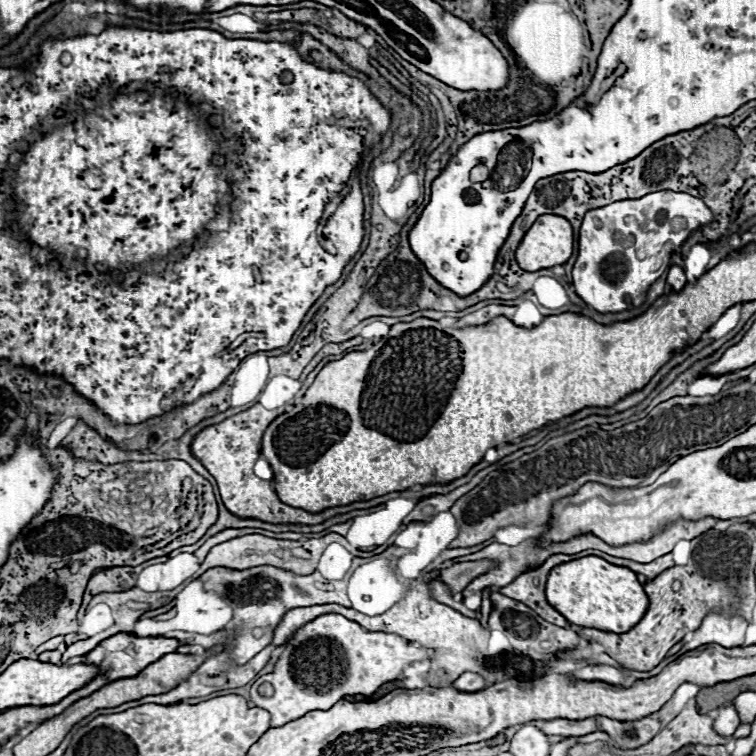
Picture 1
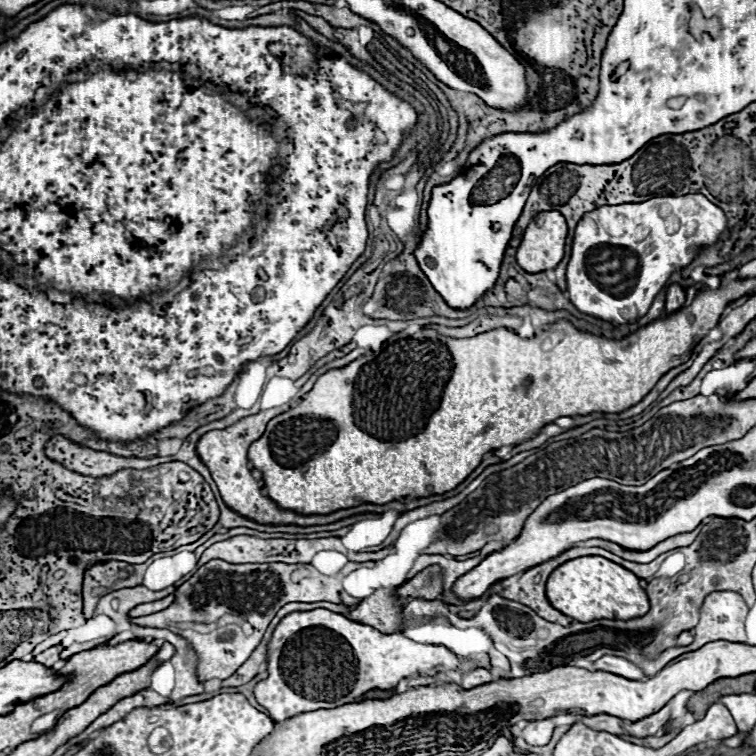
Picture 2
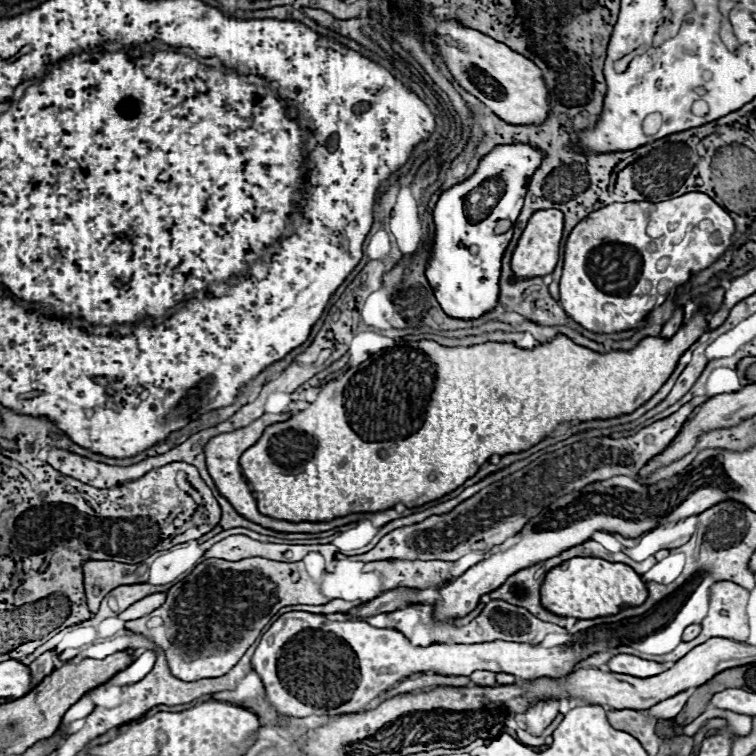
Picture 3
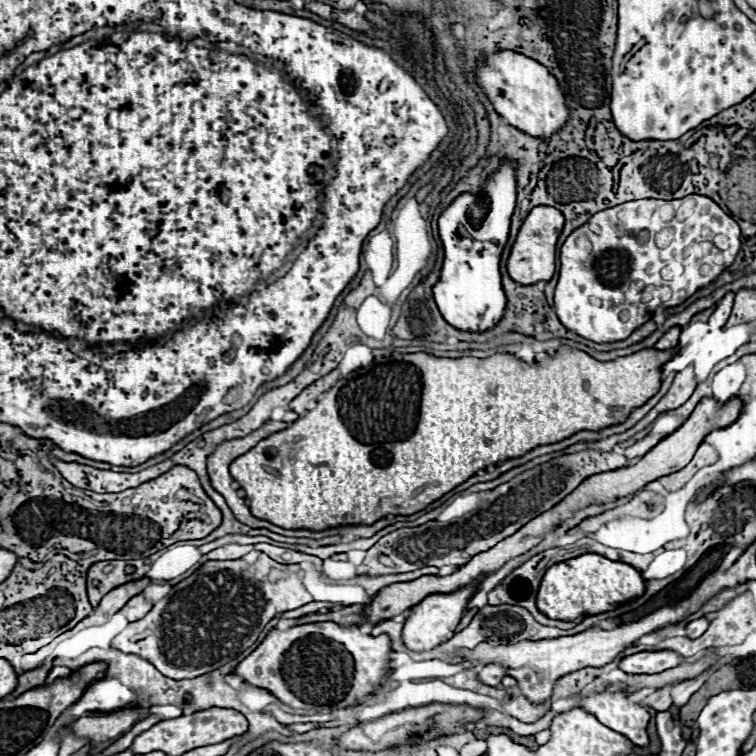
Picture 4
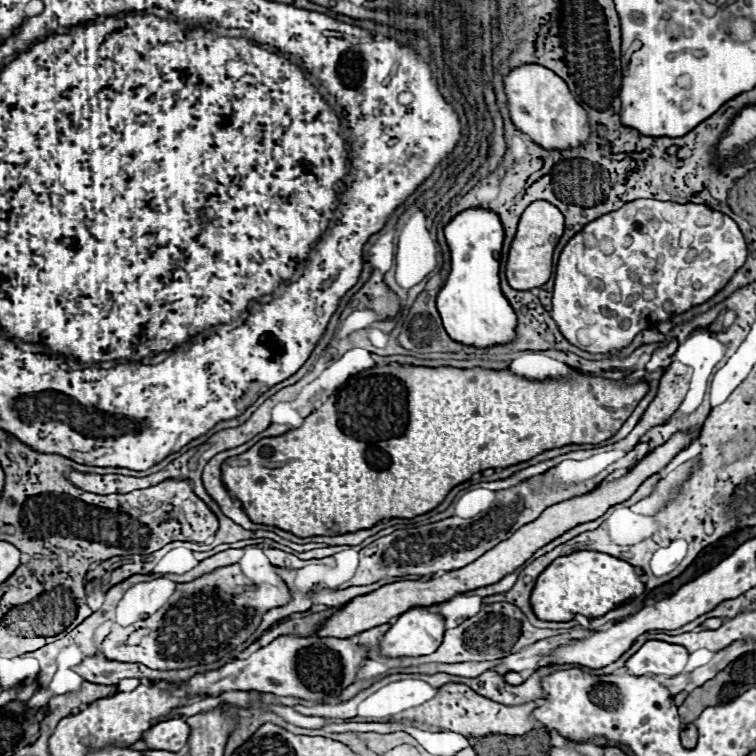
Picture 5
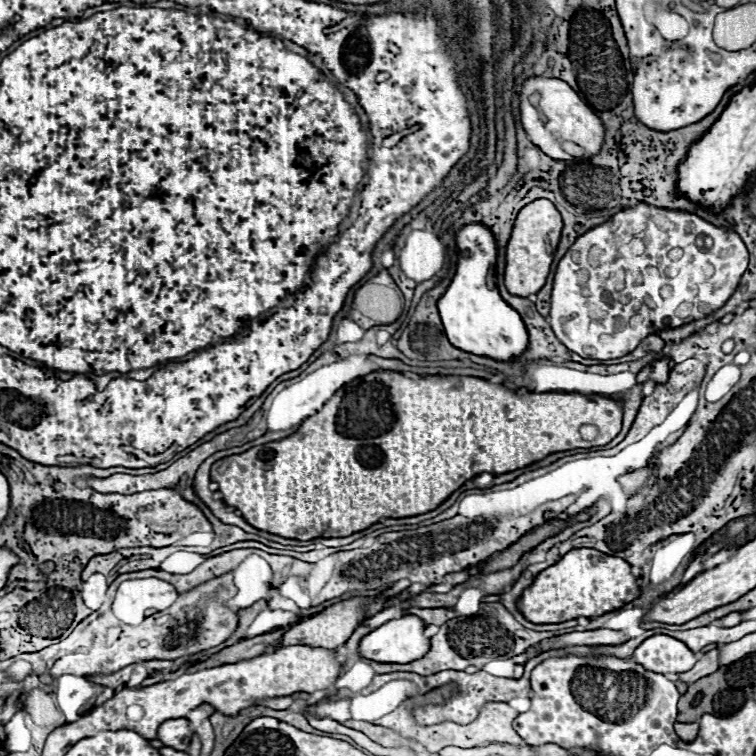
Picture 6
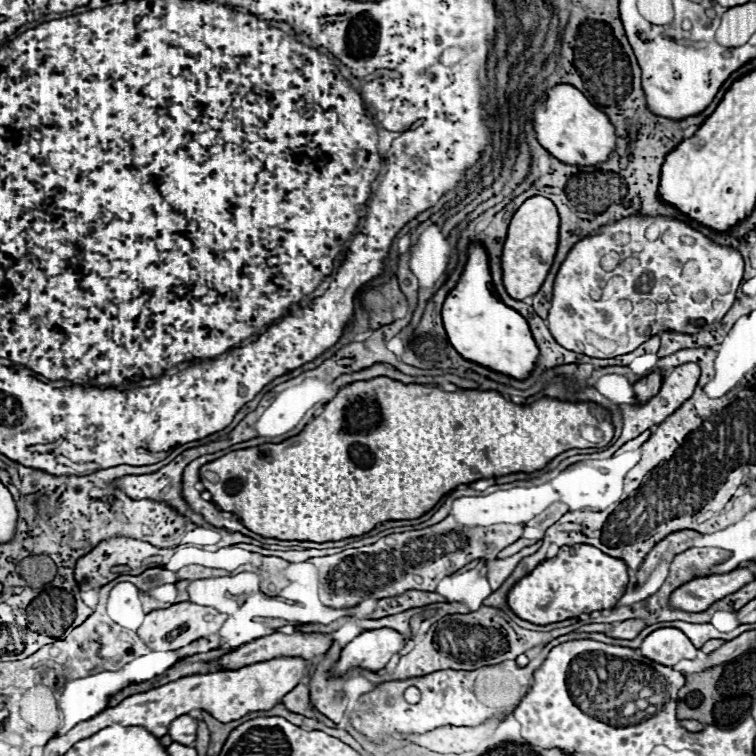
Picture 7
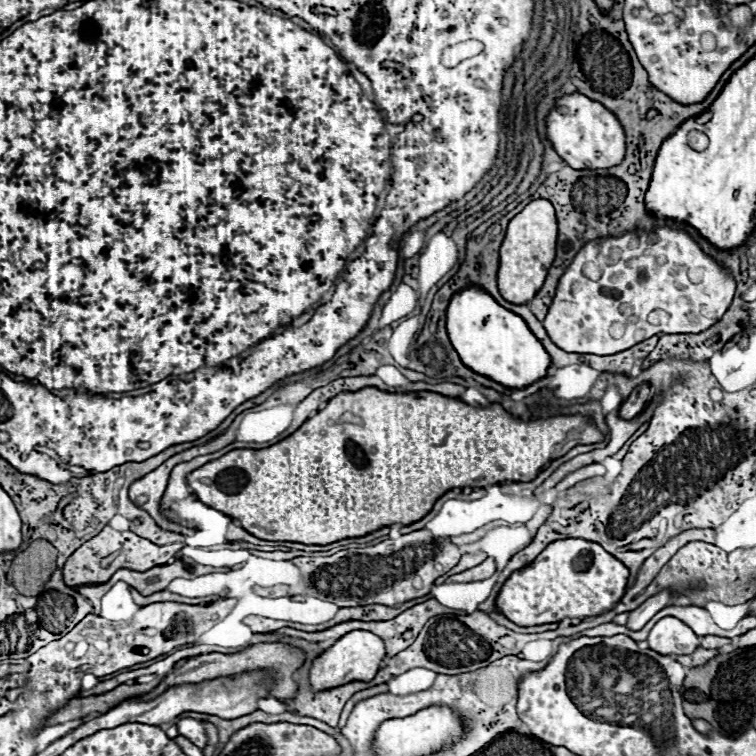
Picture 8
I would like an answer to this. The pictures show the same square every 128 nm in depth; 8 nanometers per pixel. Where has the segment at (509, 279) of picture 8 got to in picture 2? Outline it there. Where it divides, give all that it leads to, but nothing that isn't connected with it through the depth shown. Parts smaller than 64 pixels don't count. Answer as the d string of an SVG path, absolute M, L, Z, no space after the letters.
M540 212L526 228L516 252L518 264L530 272L544 272L564 258L568 226L560 212Z

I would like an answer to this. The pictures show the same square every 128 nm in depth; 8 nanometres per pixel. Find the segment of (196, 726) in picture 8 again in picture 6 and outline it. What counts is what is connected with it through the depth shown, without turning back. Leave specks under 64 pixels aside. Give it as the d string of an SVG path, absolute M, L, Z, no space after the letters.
M186 718L166 720L158 728L158 740L164 746L170 746L170 748L186 750L190 746L190 738L192 738L192 732L188 728L188 720Z

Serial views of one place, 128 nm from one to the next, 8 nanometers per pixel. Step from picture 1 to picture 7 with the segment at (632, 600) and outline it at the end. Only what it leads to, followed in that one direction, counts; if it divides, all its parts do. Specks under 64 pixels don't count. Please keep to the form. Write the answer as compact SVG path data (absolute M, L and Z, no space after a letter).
M562 546L556 558L544 560L510 590L508 606L518 618L538 626L578 618L582 614L592 614L598 610L612 610L626 592L626 570L628 568L622 560L606 556L594 546Z

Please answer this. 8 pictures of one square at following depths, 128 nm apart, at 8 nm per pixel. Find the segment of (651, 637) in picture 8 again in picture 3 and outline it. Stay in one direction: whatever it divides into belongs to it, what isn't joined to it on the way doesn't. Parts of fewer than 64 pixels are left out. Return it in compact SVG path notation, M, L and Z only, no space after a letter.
M618 654L608 660L608 668L612 672L626 672L628 676L646 678L664 672L666 666L652 660L642 660L632 654Z

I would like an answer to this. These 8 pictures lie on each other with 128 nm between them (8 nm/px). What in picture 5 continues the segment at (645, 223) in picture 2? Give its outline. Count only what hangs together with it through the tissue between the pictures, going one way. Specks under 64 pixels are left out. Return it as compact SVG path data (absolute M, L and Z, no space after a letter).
M634 200L592 220L564 246L550 314L574 346L594 354L620 350L638 332L710 300L744 260L744 236L726 214L706 204Z

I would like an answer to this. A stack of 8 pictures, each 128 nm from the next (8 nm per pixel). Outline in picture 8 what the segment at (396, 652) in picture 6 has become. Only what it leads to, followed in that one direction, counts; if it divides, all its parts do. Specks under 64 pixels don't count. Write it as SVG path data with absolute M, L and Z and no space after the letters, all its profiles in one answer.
M368 630L348 632L332 648L328 648L324 654L320 654L314 660L310 668L310 686L314 690L326 690L348 684L352 680L372 680L380 670L380 662L384 660L384 656L386 656L386 644L380 636Z

